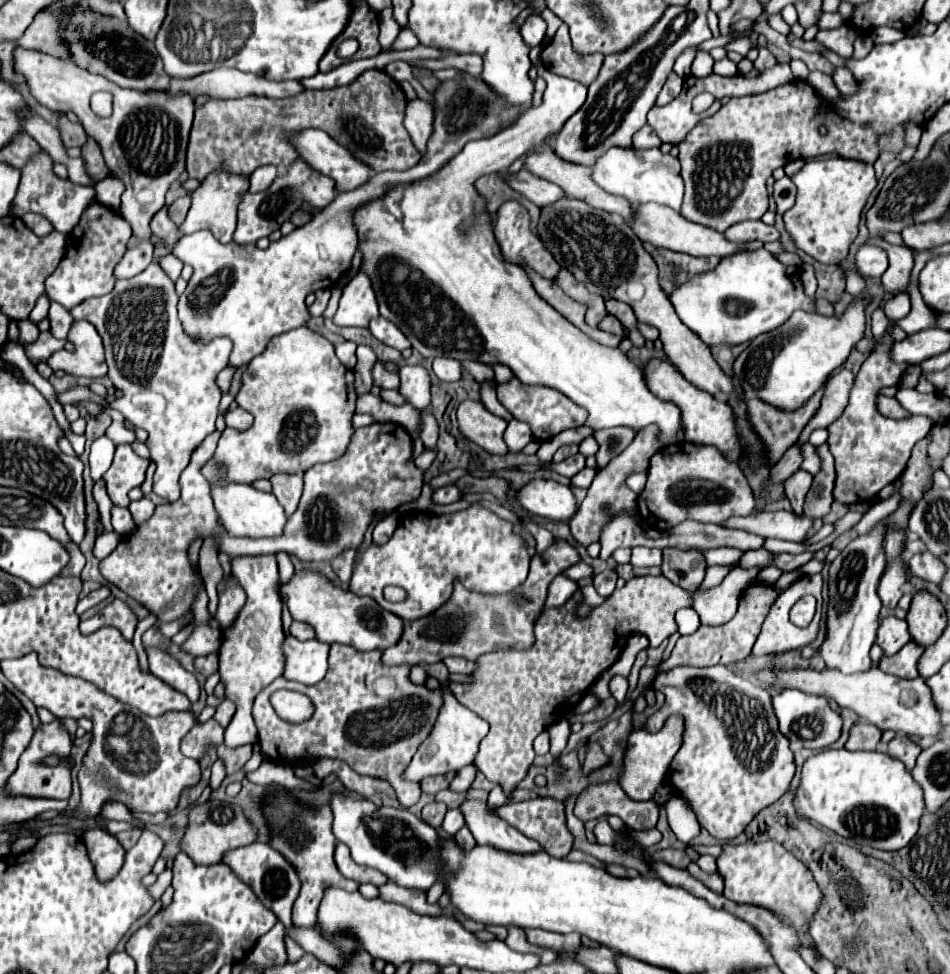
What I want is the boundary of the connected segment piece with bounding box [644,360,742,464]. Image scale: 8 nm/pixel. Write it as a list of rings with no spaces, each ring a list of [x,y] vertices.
[[[650,360],[650,364],[644,370],[646,374],[646,382],[648,388],[658,394],[658,398],[670,400],[674,404],[678,404],[678,408],[682,410],[682,424],[684,424],[684,440],[692,442],[692,444],[702,444],[702,446],[716,446],[720,452],[724,452],[724,456],[730,462],[738,462],[740,464],[740,454],[742,454],[742,442],[740,442],[740,434],[738,434],[738,426],[736,426],[736,416],[732,412],[732,406],[724,400],[718,400],[714,396],[710,396],[704,390],[698,390],[694,384],[690,384],[676,366],[672,366],[670,362],[664,360]]]

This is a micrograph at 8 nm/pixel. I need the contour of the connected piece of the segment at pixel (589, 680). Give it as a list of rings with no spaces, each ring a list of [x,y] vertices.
[[[764,548],[748,550],[734,566],[708,566],[702,584],[692,592],[684,590],[664,576],[632,578],[622,590],[616,590],[606,598],[602,606],[592,608],[586,618],[576,616],[576,606],[582,602],[582,594],[576,592],[564,606],[548,608],[542,612],[536,624],[536,640],[526,650],[498,650],[484,654],[476,660],[476,672],[472,684],[450,684],[450,692],[456,692],[456,700],[488,720],[490,732],[480,742],[474,764],[490,780],[496,782],[506,798],[512,796],[518,782],[524,780],[534,762],[534,738],[550,728],[556,718],[564,718],[570,704],[576,706],[596,678],[610,668],[622,654],[622,646],[632,632],[640,632],[650,640],[650,646],[660,646],[666,638],[678,632],[674,614],[680,608],[692,606],[692,596],[702,590],[716,588],[728,576],[732,568],[768,568],[776,566],[782,572],[792,572],[798,566],[812,560],[812,554],[774,554]]]

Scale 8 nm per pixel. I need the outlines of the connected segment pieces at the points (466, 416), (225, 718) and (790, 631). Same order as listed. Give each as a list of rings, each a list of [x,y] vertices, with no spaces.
[[[464,400],[458,406],[458,424],[460,432],[480,448],[490,454],[506,456],[510,454],[508,446],[504,446],[504,430],[506,422],[494,414],[490,414],[482,402]]]
[[[224,700],[218,708],[216,708],[216,714],[214,714],[214,718],[226,728],[228,726],[228,722],[232,720],[232,716],[234,716],[234,710],[236,710],[236,704],[232,702],[232,700]]]
[[[820,574],[802,576],[802,578],[798,578],[794,584],[790,584],[784,592],[778,594],[776,602],[772,604],[772,608],[770,608],[770,612],[768,612],[764,624],[762,624],[762,632],[760,632],[760,636],[758,636],[756,644],[754,644],[754,648],[752,648],[752,656],[758,658],[758,656],[768,656],[768,654],[778,654],[778,652],[790,652],[790,650],[808,646],[808,644],[816,638],[820,616],[816,616],[816,618],[810,622],[810,626],[806,626],[806,628],[798,628],[798,626],[794,626],[794,624],[788,620],[790,608],[792,608],[802,596],[806,596],[806,594],[812,594],[818,602],[822,602],[822,576],[820,576]]]

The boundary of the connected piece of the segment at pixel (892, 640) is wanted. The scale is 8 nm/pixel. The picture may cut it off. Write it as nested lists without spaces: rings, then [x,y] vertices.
[[[886,616],[880,620],[880,628],[878,628],[878,638],[876,642],[880,644],[880,648],[884,650],[884,654],[896,654],[902,646],[906,646],[910,642],[910,634],[908,634],[908,626],[906,620],[900,620],[896,616]]]

